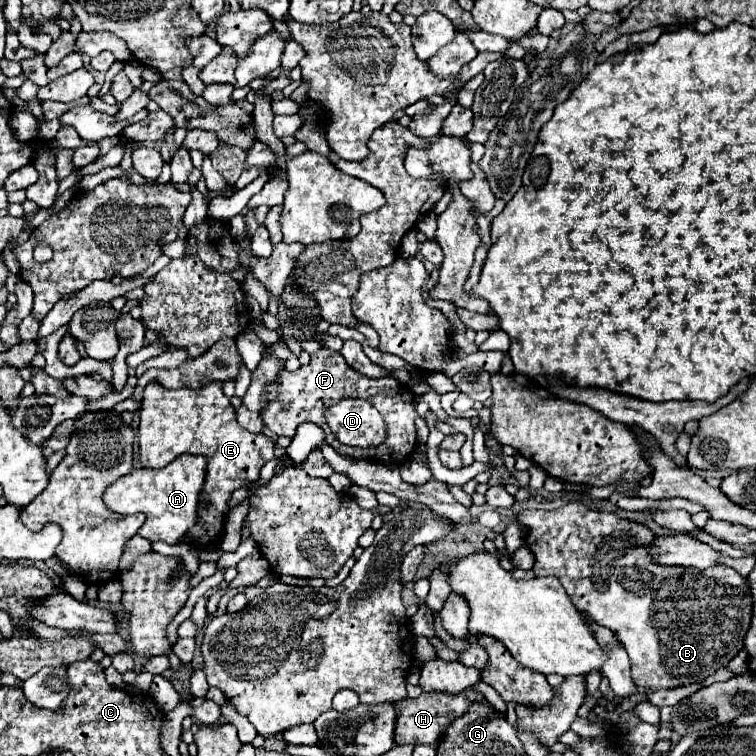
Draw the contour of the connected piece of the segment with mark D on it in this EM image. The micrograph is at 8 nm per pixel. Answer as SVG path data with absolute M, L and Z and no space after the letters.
M344 399L326 411L332 433L344 445L374 447L384 441L386 427L382 415L362 399Z

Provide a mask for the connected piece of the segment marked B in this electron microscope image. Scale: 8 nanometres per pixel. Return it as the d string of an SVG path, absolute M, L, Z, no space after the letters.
M580 501L568 503L556 511L524 509L518 513L518 523L526 527L524 541L536 559L532 567L534 575L558 577L576 609L588 613L594 623L614 631L628 651L638 693L620 701L613 711L608 712L606 720L609 723L616 724L621 713L644 701L646 689L672 689L702 681L716 669L724 667L744 647L744 635L752 619L752 597L746 579L732 567L714 565L700 571L658 565L656 561L650 561L650 555L646 553L646 547L650 547L650 541L656 537L648 525L622 519L616 513L592 511Z

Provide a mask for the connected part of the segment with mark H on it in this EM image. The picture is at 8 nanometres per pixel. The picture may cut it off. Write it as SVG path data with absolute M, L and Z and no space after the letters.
M466 689L466 693L458 693L458 695L448 695L448 693L422 693L416 699L404 699L398 701L396 705L402 705L402 713L398 713L398 725L394 729L394 741L396 743L412 743L412 745L420 745L420 743L430 743L436 745L444 727L460 717L464 711L468 711L468 707L474 701L484 701L482 693L474 691L474 689Z

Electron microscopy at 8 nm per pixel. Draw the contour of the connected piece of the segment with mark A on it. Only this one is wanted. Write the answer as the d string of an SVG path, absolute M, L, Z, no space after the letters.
M180 455L170 465L162 469L146 469L138 467L126 477L120 477L104 491L104 499L108 509L142 509L146 515L146 521L140 529L140 535L152 543L166 541L170 545L180 543L188 531L198 521L198 499L200 491L204 487L204 475L206 475L208 459L204 455Z

